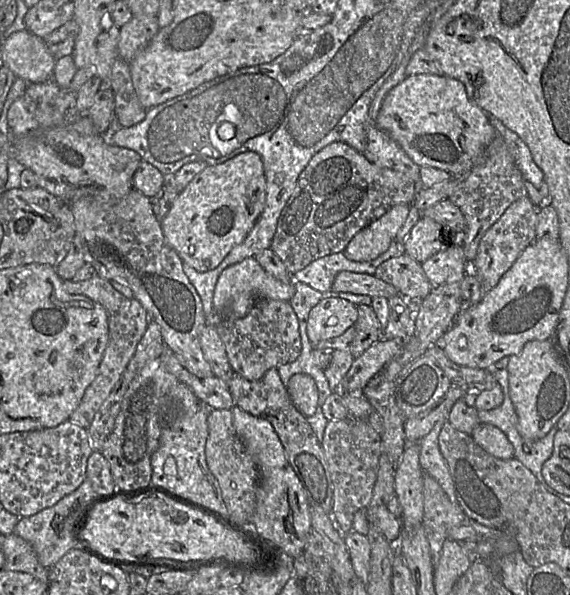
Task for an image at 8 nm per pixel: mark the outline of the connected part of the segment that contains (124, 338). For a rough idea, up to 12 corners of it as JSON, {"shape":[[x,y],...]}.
{"shape":[[99,276],[63,281],[108,314],[97,375],[68,419],[88,429],[121,380],[150,321]]}

